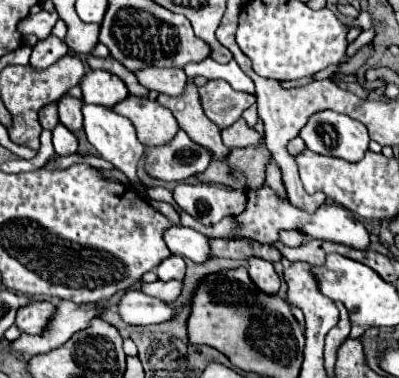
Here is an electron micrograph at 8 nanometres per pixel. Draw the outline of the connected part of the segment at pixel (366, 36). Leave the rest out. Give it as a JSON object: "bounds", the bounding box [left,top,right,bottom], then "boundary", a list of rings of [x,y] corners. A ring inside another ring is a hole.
{"bounds":[341,28,375,62],"boundary":[[[369,28],[369,30],[365,30],[362,32],[347,48],[347,52],[345,54],[345,58],[341,60],[341,62],[346,62],[351,56],[356,54],[357,50],[363,47],[367,42],[371,42],[373,40],[373,36],[375,36],[375,28]]]}

